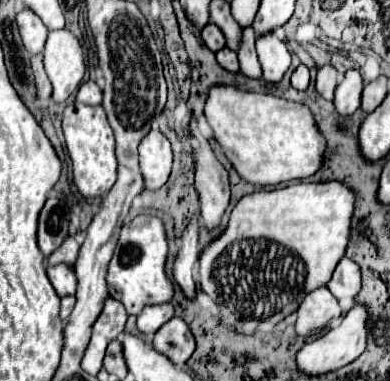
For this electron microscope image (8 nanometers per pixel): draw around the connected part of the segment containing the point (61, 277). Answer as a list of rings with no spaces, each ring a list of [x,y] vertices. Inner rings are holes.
[[[60,264],[60,266],[48,266],[46,272],[50,278],[50,284],[54,286],[54,290],[60,298],[74,294],[74,272],[72,272],[72,268]]]

